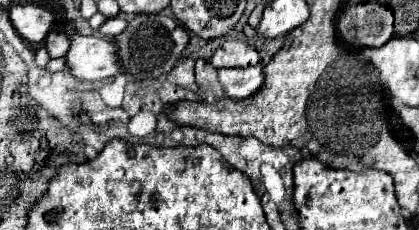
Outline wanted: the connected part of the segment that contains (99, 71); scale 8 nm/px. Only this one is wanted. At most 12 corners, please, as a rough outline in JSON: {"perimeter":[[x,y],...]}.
{"perimeter":[[74,21],[64,59],[72,77],[100,81],[120,73],[110,39],[84,37]]}

